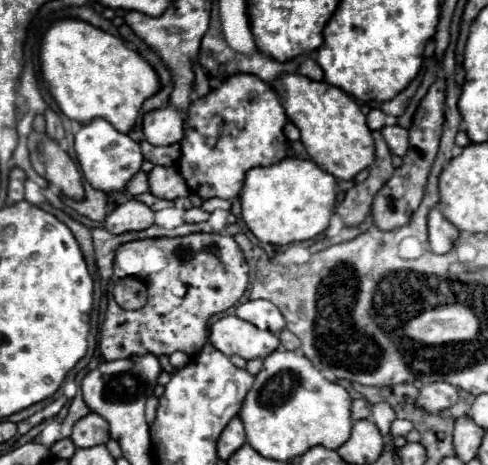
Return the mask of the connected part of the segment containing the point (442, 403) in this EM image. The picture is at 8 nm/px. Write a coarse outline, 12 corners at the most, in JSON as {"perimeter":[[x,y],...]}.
{"perimeter":[[434,382],[420,390],[418,406],[428,412],[456,404],[452,384]]}

